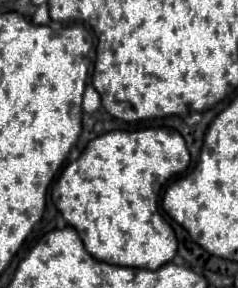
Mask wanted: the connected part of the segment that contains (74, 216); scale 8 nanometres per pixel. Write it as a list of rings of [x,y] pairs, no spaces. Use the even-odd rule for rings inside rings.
[[[145,128],[145,130],[115,130],[103,136],[97,136],[87,144],[83,154],[67,164],[59,174],[57,182],[51,188],[51,196],[63,218],[73,226],[85,250],[107,264],[131,266],[157,270],[163,264],[171,262],[177,252],[177,238],[169,222],[159,212],[159,194],[161,188],[175,176],[183,174],[189,166],[189,150],[183,136],[173,128]]]

